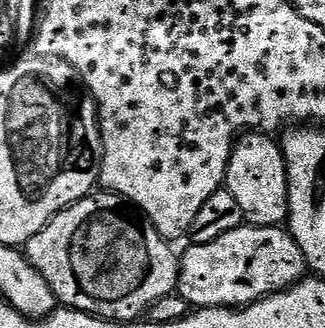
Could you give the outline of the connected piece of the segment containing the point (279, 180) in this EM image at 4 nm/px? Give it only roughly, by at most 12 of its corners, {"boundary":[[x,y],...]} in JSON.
{"boundary":[[246,133],[230,150],[225,190],[242,218],[277,227],[289,213],[281,146]]}

